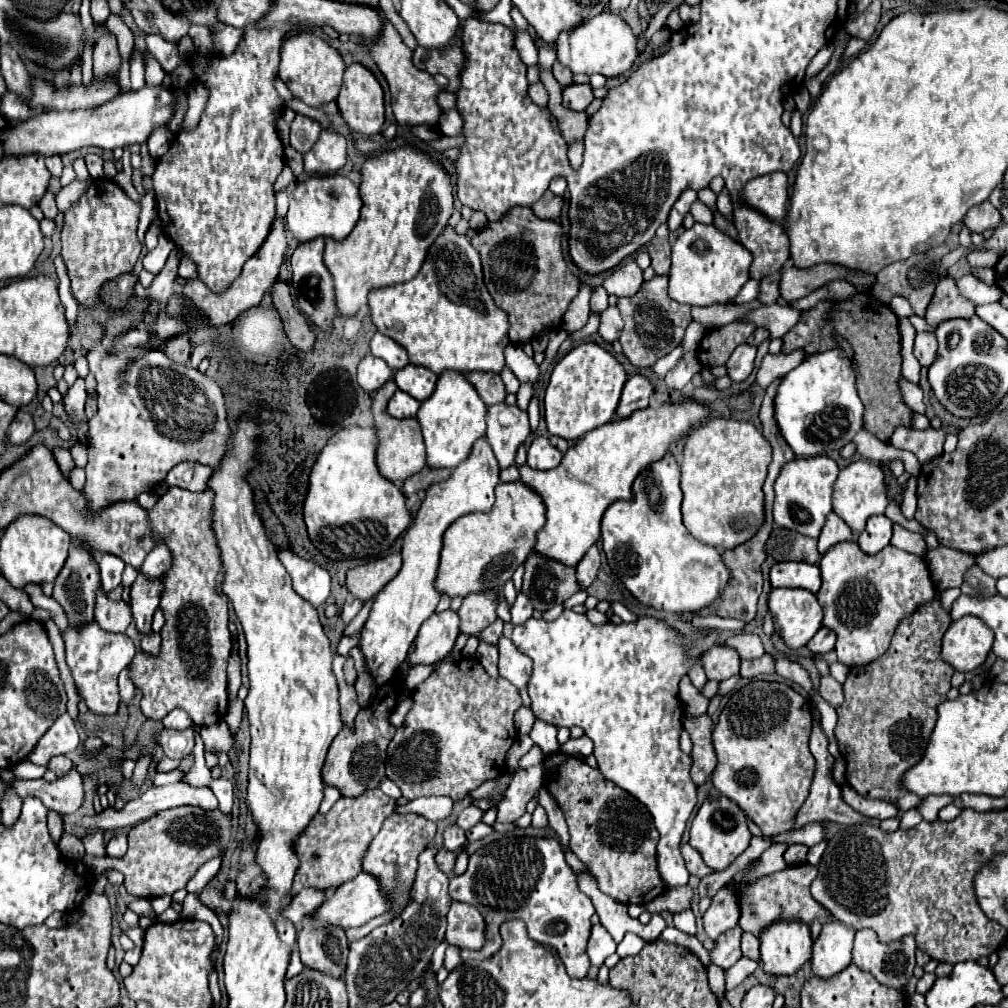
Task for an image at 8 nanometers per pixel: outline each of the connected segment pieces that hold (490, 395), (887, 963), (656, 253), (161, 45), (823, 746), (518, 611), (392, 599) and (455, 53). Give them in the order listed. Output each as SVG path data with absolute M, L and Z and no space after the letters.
M464 372L464 376L470 378L470 384L474 384L478 396L482 396L486 406L504 402L506 390L504 390L500 376L496 376L492 372Z
M862 928L856 932L856 938L854 938L854 948L852 948L852 962L870 972L878 982L890 986L890 988L898 988L902 990L906 986L906 982L912 978L912 970L916 966L916 958L914 958L914 952L916 952L916 942L914 942L914 936L904 936L902 940L894 940L890 944L882 944L876 936L874 930L870 928Z
M662 224L654 236L654 240L650 240L650 244L646 246L650 260L652 260L652 268L656 272L656 276L668 276L670 270L670 242L668 242L668 226Z
M150 34L150 36L146 36L146 50L160 62L160 66L162 66L162 70L164 70L166 74L170 74L170 72L176 70L176 66L178 66L178 62L180 62L176 44L164 40L162 36Z
M812 722L812 732L810 732L810 752L816 758L816 776L812 782L812 790L810 796L806 798L806 802L802 804L802 808L798 810L798 816L794 818L794 828L798 830L810 822L838 822L838 824L862 824L862 822L872 822L872 824L880 824L878 820L870 820L866 816L860 816L856 810L852 810L850 806L846 806L846 802L842 800L840 794L840 786L832 780L832 764L834 758L828 752L828 738L822 730L820 722Z
M520 592L520 594L516 596L514 606L512 606L512 624L514 624L514 626L516 626L516 624L524 624L528 618L532 618L532 612L534 612L534 608L532 608L528 596Z
M482 436L478 442L474 442L470 456L458 468L452 470L446 482L434 484L426 490L426 498L414 518L414 524L402 536L404 564L400 572L394 576L394 580L390 580L390 584L386 584L386 588L382 588L382 592L378 592L378 596L374 598L370 616L360 632L358 648L376 686L382 686L394 678L396 668L406 660L406 654L418 634L418 628L438 606L440 594L434 590L434 580L438 572L442 536L446 528L464 514L488 512L494 504L494 488L498 482L498 462L494 460L494 452L486 436Z
M418 46L414 50L412 62L418 70L428 72L430 76L442 74L448 78L446 90L456 92L460 86L460 68L464 64L462 50L458 46L448 46L448 48L422 48Z

